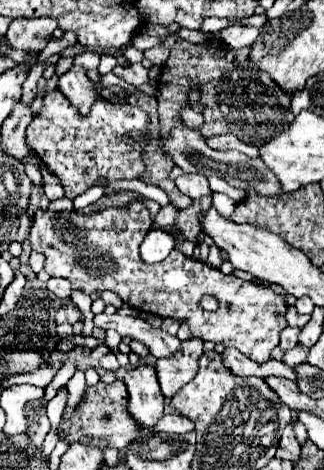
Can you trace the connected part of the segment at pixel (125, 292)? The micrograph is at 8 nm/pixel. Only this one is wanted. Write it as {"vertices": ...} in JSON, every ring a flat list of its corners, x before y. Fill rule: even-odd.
{"vertices":[[132,201,126,207,108,207,90,215,82,215,76,211,64,211,64,213,48,213,44,209,38,209,34,213,34,225,30,229,30,245,34,251,44,253,46,257,46,273,50,277,66,277,72,281,72,287,82,289,86,293,92,291,114,291,124,303,130,303,130,307,160,315,160,317,172,317,178,321,186,321,192,335,202,337,204,341,212,343,224,343,224,347,236,347,240,353,248,355,256,363,266,363,270,359,272,349,278,345,280,331,288,325,284,319,286,305,284,297,274,293,272,289,254,285,250,281,236,279,232,275,224,275,218,269,200,263,192,257,184,257,180,251,172,251,164,261,148,265,140,259,138,245,144,239,144,233,152,227,152,219,148,209,142,201],[202,295,214,295,220,303,216,311,202,311,198,307,198,301]]}

